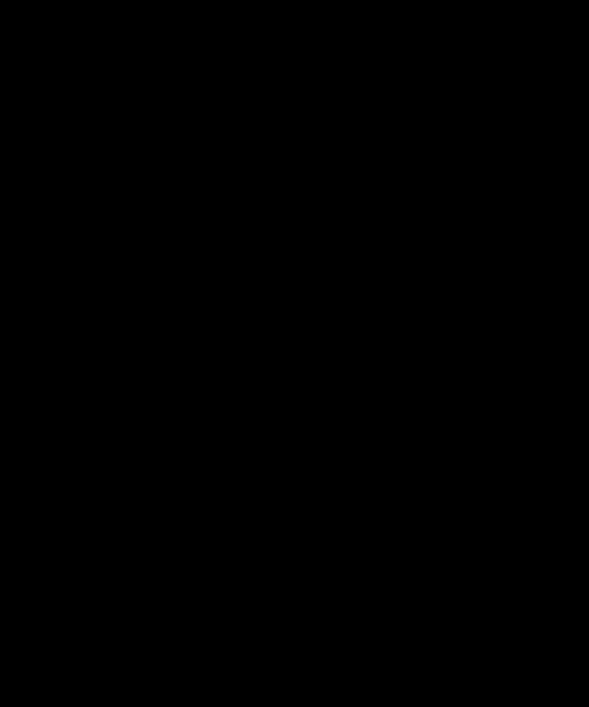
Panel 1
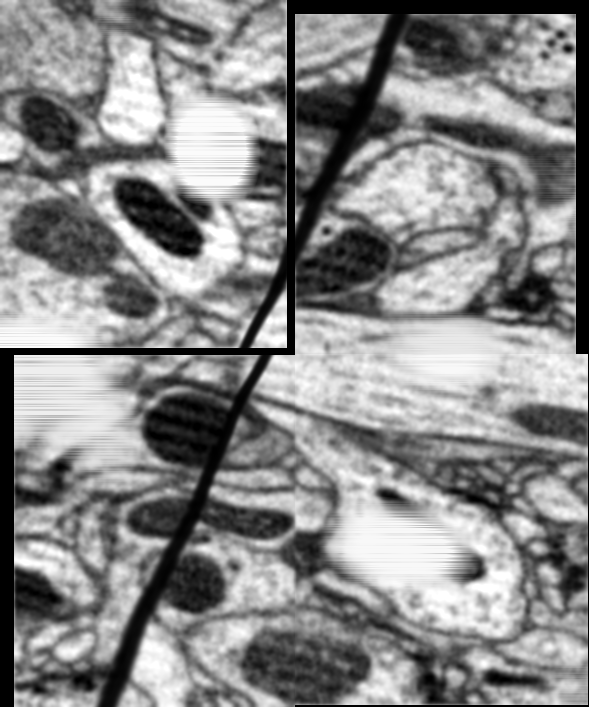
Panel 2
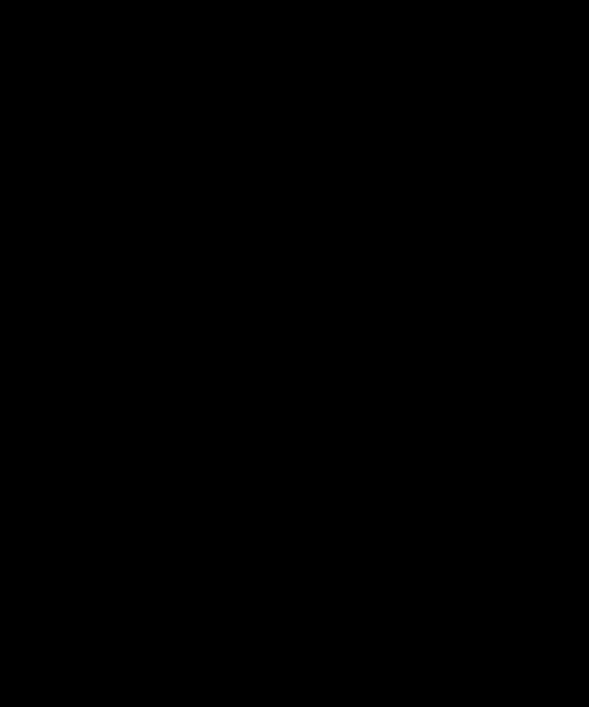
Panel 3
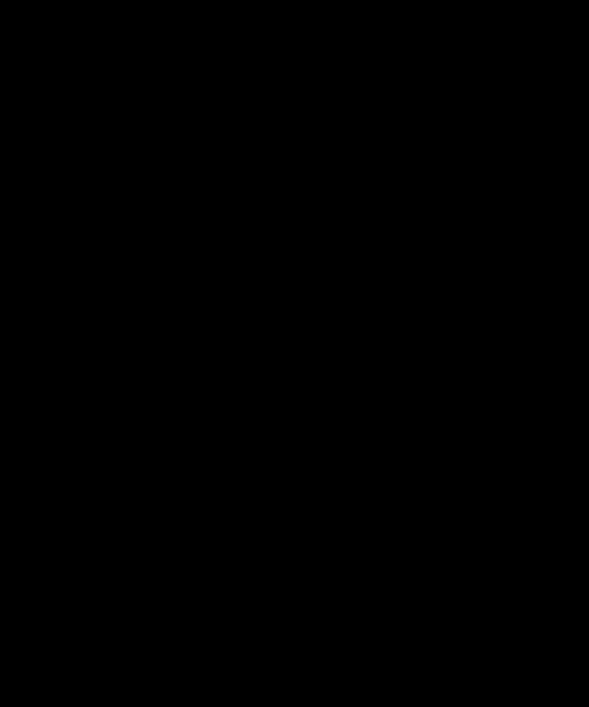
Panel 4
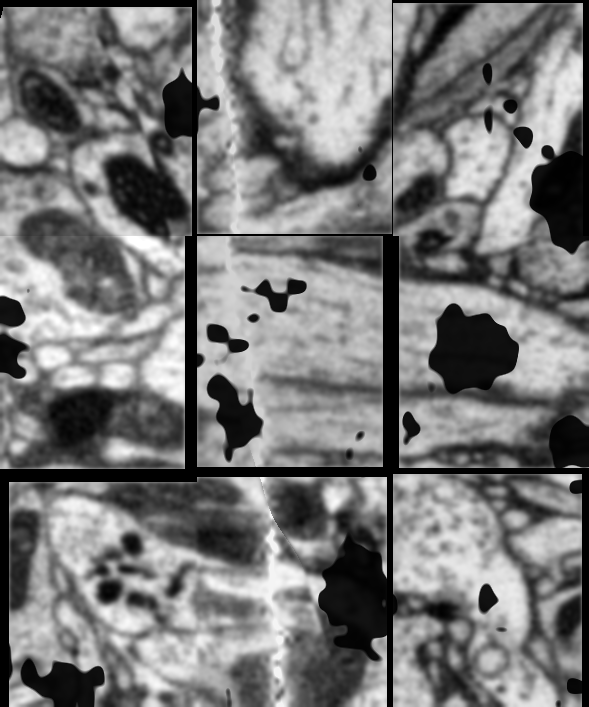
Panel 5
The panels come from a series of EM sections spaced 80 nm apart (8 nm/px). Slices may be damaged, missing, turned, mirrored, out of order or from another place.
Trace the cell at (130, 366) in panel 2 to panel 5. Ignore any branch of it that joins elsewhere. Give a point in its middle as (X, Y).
(50, 357)

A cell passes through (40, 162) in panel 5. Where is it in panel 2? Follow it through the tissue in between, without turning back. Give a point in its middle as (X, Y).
(1, 143)

